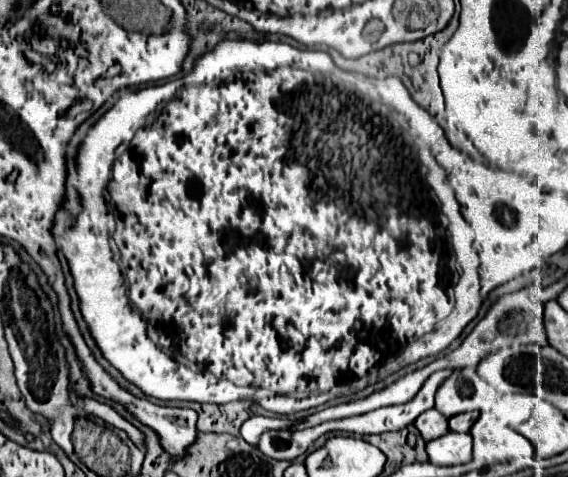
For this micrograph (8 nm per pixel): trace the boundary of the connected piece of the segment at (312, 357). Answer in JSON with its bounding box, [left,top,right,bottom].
[59,34,477,415]

